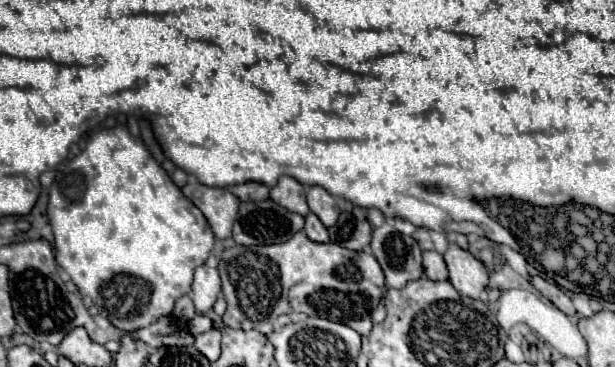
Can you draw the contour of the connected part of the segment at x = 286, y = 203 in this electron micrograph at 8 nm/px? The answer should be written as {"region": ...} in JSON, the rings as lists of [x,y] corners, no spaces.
{"region":[[[282,176],[276,186],[272,186],[270,198],[278,204],[282,204],[284,208],[288,208],[290,212],[298,212],[302,216],[308,214],[308,204],[306,204],[306,194],[304,194],[304,186],[294,180],[292,176]]]}

